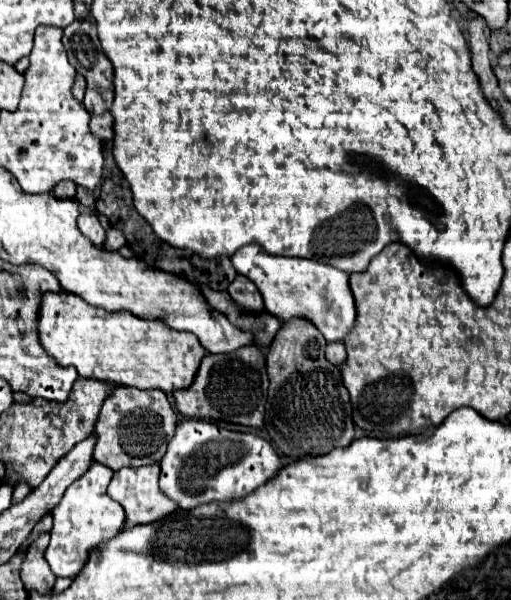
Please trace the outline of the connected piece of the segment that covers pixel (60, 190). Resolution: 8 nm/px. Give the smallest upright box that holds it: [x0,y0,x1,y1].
[53,182,77,198]

